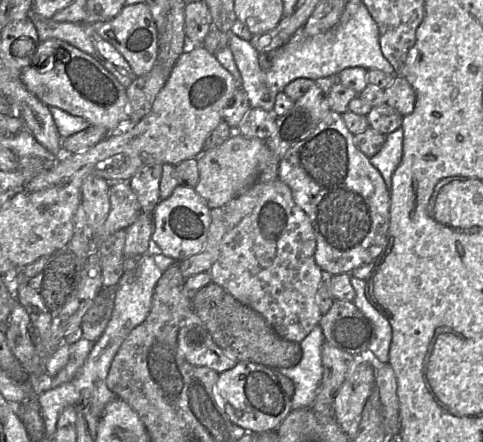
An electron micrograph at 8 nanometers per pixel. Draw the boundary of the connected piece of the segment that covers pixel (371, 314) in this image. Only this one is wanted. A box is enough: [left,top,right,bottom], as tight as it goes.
[350,276,392,364]

